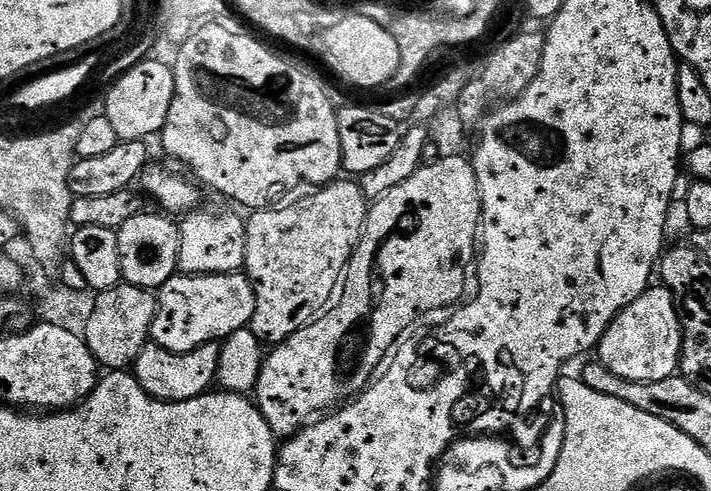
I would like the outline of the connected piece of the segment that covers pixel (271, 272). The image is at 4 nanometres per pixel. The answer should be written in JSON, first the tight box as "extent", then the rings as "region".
{"extent":[243,178,370,345],"region":[[[340,178],[331,184],[317,187],[313,196],[304,196],[285,208],[269,206],[253,211],[247,217],[248,233],[243,271],[252,283],[256,303],[250,327],[252,333],[265,345],[281,344],[298,330],[307,328],[329,307],[330,301],[341,287],[342,277],[352,260],[352,252],[364,233],[364,223],[370,207],[370,201],[364,197],[359,183],[344,179],[348,178]]]}

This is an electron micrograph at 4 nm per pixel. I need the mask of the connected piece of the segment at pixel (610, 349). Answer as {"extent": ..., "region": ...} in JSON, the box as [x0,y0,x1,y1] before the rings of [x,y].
{"extent":[598,286,684,382],"region":[[[649,286],[630,306],[626,306],[612,320],[598,345],[598,363],[610,374],[630,382],[662,382],[662,378],[677,375],[684,335],[676,313],[676,303],[668,289]]]}

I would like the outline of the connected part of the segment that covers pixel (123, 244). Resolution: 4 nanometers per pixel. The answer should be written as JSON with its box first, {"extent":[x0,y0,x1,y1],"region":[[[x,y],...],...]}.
{"extent":[116,212,180,290],"region":[[[140,212],[116,229],[118,258],[122,262],[122,280],[125,284],[159,290],[168,279],[177,275],[180,225],[171,215],[156,212]]]}

